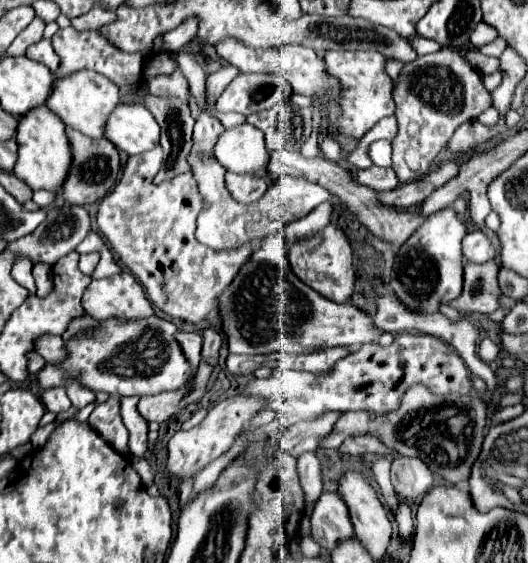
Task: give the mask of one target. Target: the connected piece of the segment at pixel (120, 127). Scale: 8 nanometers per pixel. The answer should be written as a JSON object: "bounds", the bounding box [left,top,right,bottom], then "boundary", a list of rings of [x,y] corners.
{"bounds":[106,103,160,155],"boundary":[[[120,103],[106,125],[106,137],[124,153],[140,155],[160,145],[160,127],[144,105]]]}

